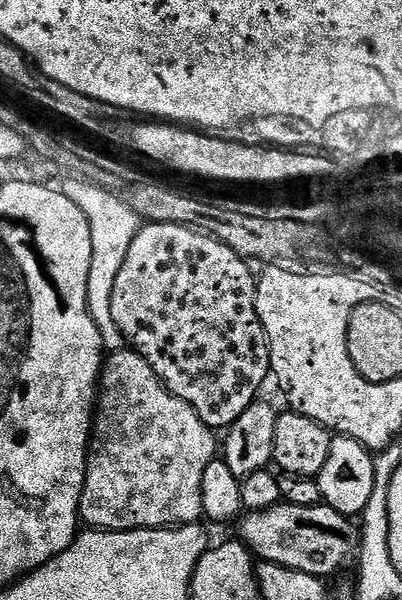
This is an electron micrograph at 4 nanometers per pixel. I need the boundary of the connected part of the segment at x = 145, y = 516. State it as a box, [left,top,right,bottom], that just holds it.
[78,347,220,533]

